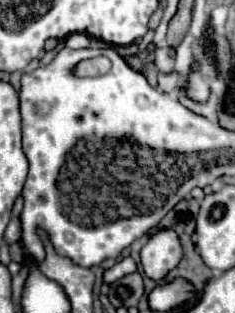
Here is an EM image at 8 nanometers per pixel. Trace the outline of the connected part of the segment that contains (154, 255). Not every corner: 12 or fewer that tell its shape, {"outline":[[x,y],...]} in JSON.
{"outline":[[160,229],[142,247],[150,279],[164,279],[178,265],[180,239]]}

